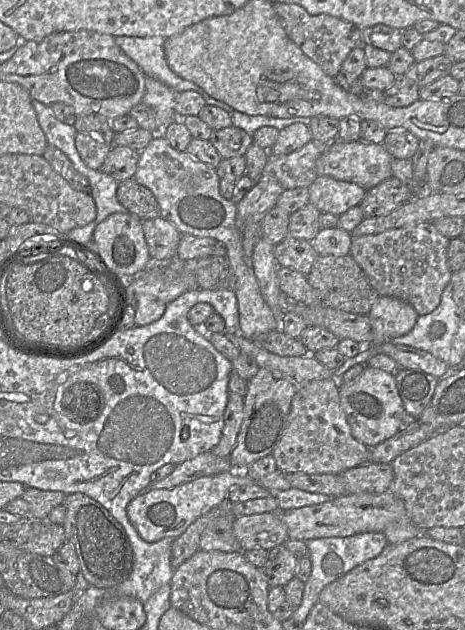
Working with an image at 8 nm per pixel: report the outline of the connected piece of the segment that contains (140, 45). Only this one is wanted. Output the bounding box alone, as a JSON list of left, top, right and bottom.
[115,36,205,92]

